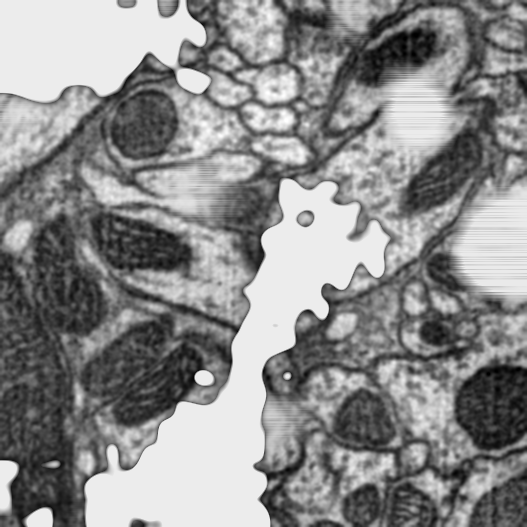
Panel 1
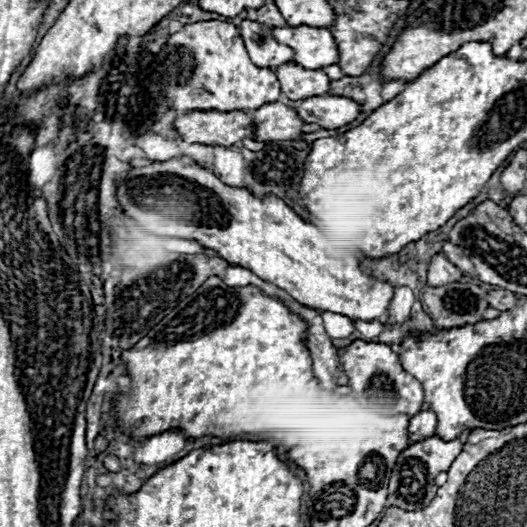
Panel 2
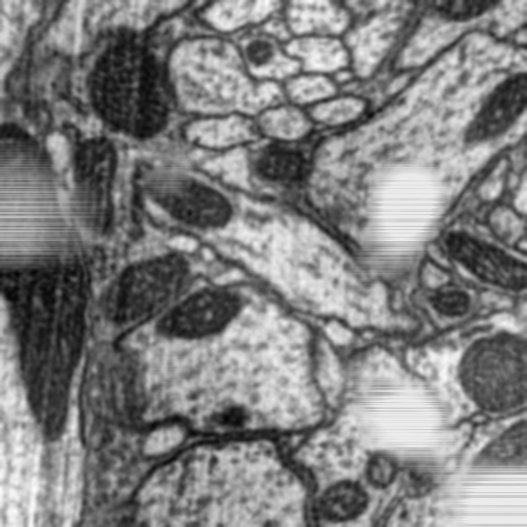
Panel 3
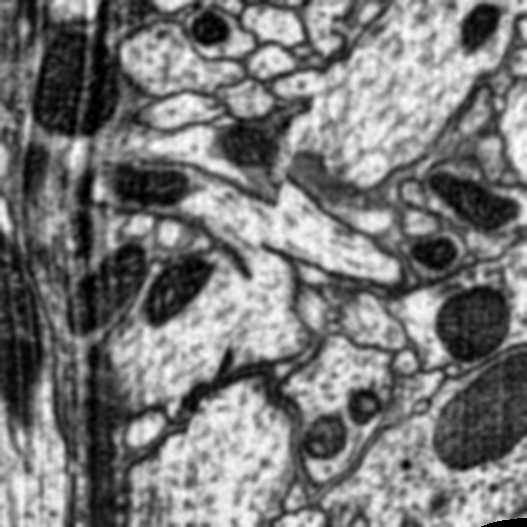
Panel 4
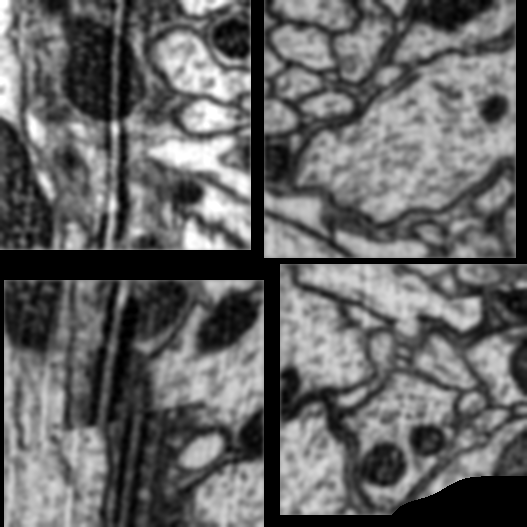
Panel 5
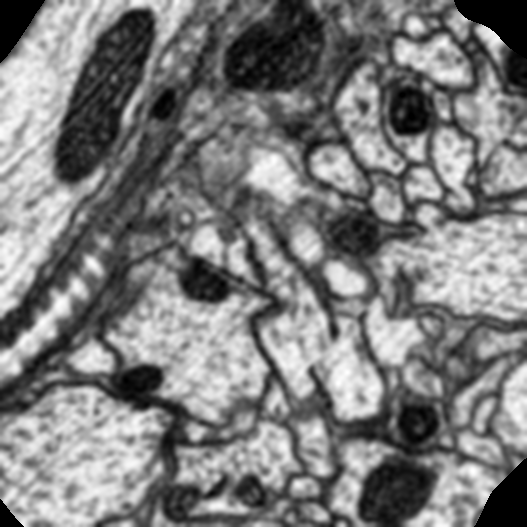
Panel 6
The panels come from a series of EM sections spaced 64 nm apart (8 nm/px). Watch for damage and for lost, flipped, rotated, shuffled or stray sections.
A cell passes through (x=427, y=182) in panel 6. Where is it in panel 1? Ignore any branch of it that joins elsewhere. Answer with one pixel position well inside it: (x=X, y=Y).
(x=258, y=118)

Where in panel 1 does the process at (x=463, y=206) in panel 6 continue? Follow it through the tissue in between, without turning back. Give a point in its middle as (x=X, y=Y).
(x=291, y=150)

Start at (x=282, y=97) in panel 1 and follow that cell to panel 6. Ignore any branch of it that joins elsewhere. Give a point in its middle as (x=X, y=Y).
(x=452, y=156)

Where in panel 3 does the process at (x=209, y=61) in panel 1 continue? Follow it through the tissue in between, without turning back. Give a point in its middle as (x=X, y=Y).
(x=277, y=29)

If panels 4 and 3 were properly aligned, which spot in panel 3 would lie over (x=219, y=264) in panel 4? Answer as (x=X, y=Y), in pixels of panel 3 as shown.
(x=258, y=295)

